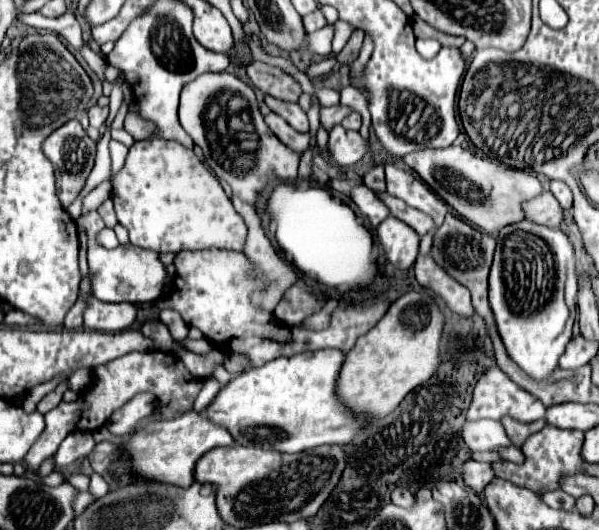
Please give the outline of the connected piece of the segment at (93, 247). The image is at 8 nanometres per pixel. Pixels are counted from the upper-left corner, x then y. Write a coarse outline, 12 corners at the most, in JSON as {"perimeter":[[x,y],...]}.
{"perimeter":[[96,210],[78,218],[88,234],[92,296],[154,302],[166,270],[152,250],[96,242]]}

